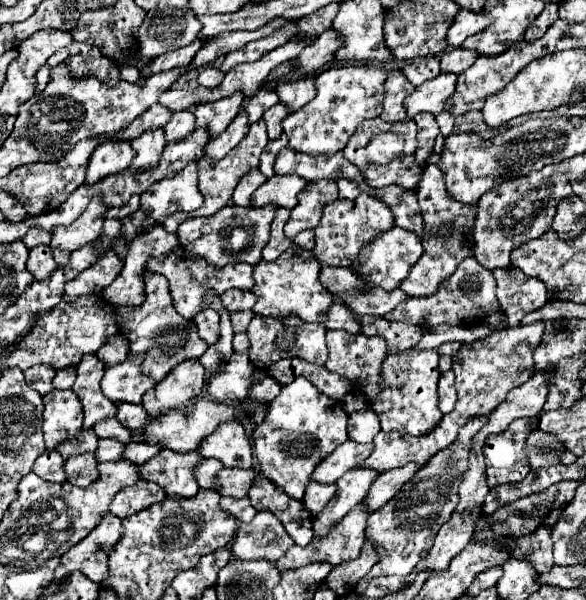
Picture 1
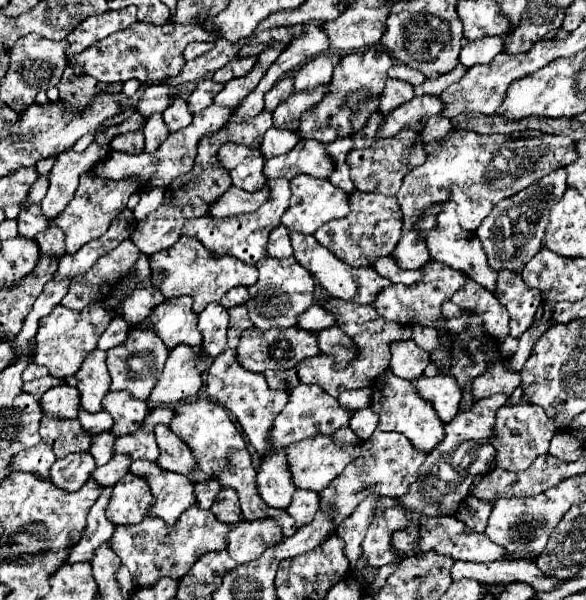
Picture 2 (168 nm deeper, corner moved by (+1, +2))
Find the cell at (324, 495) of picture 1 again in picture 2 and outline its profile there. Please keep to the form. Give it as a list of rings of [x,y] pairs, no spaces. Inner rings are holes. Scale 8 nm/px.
[[[295,490],[293,500],[287,508],[287,514],[295,520],[297,526],[305,526],[313,520],[315,512],[319,510],[319,498],[315,492],[305,492],[305,490]]]

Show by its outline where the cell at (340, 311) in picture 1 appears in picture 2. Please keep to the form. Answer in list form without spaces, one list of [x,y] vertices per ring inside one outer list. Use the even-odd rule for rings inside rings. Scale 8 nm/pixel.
[[[313,304],[311,308],[307,308],[297,322],[297,328],[307,330],[307,332],[321,332],[323,328],[331,328],[335,324],[335,318],[319,304]]]

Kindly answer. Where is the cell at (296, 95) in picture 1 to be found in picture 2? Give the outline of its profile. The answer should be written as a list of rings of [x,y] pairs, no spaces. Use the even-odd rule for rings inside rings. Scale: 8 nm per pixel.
[[[323,52],[315,56],[313,60],[309,60],[295,74],[295,92],[303,92],[303,90],[311,90],[311,88],[329,84],[333,76],[333,68],[339,62],[341,62],[341,56],[333,52]]]

